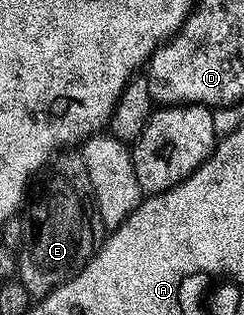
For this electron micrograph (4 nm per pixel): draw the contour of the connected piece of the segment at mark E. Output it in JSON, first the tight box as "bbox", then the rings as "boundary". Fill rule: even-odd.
{"bbox":[16,153,95,297],"boundary":[[[57,153],[50,158],[49,162],[33,176],[31,186],[28,188],[25,202],[19,212],[20,219],[23,222],[23,237],[19,250],[16,252],[17,257],[17,274],[16,278],[26,287],[27,293],[32,297],[44,297],[50,295],[59,285],[63,285],[68,279],[72,279],[88,265],[90,259],[93,258],[95,250],[95,242],[93,243],[93,223],[95,224],[93,186],[91,185],[91,177],[87,177],[87,165],[83,165],[80,154],[65,155],[69,153]]]}

